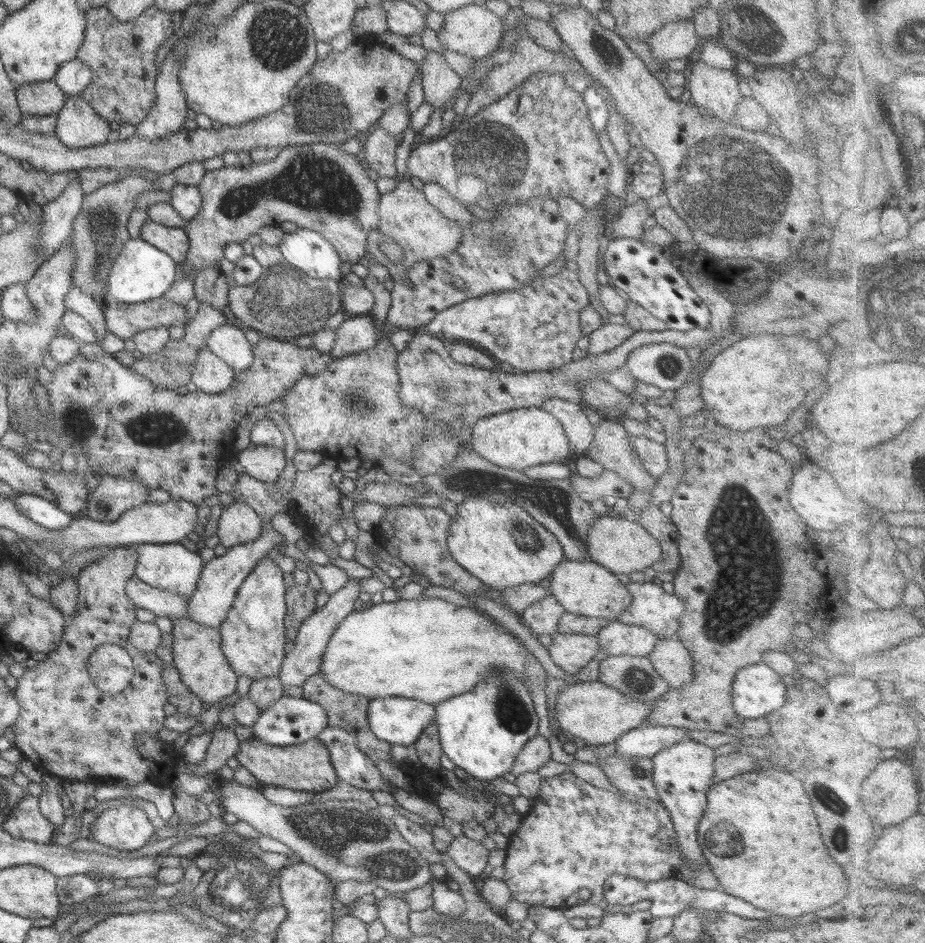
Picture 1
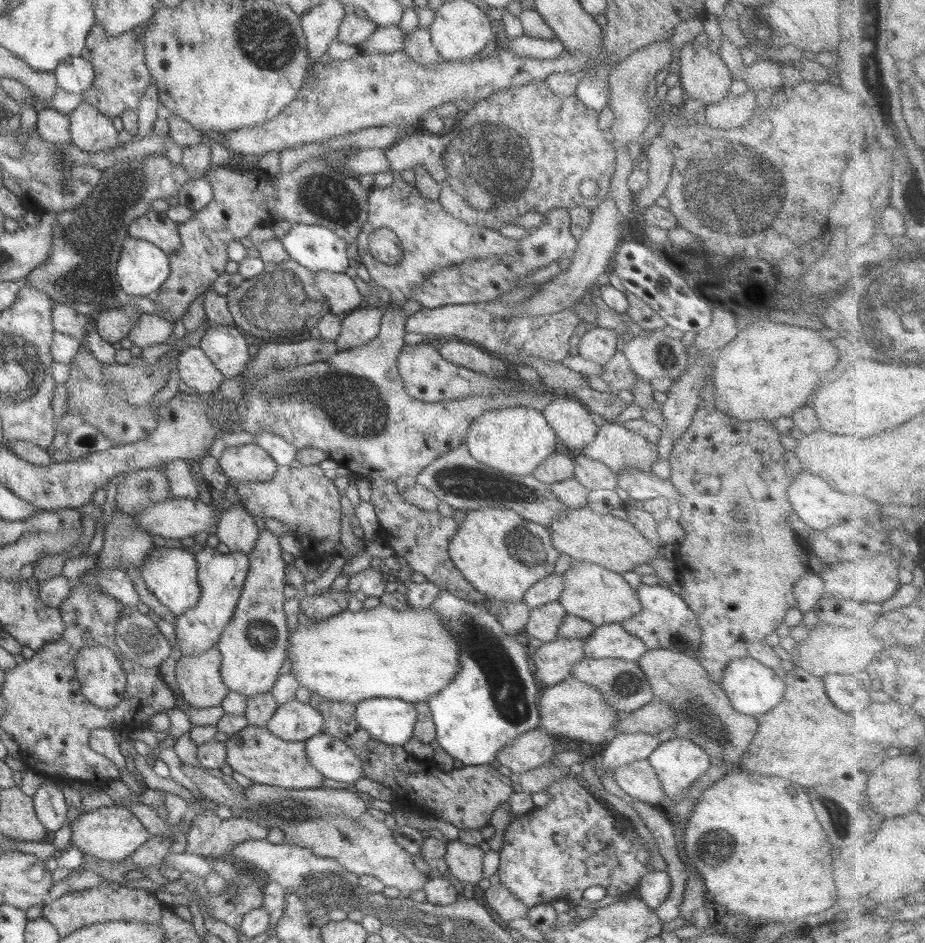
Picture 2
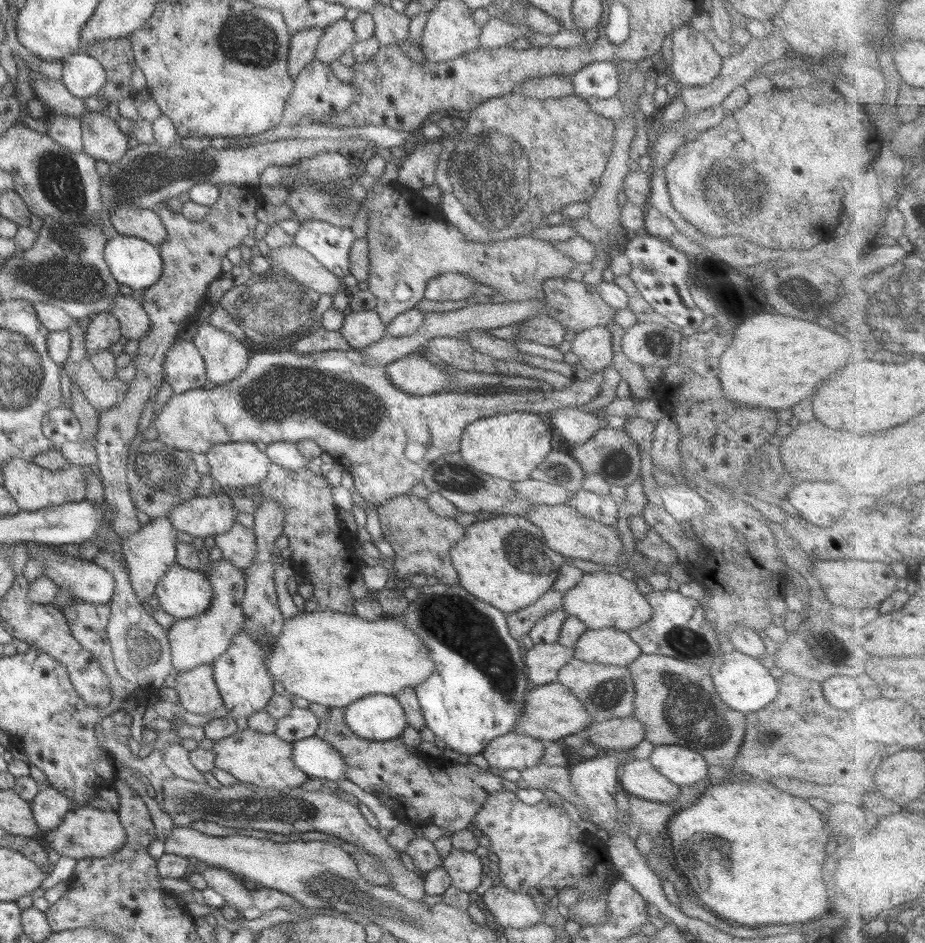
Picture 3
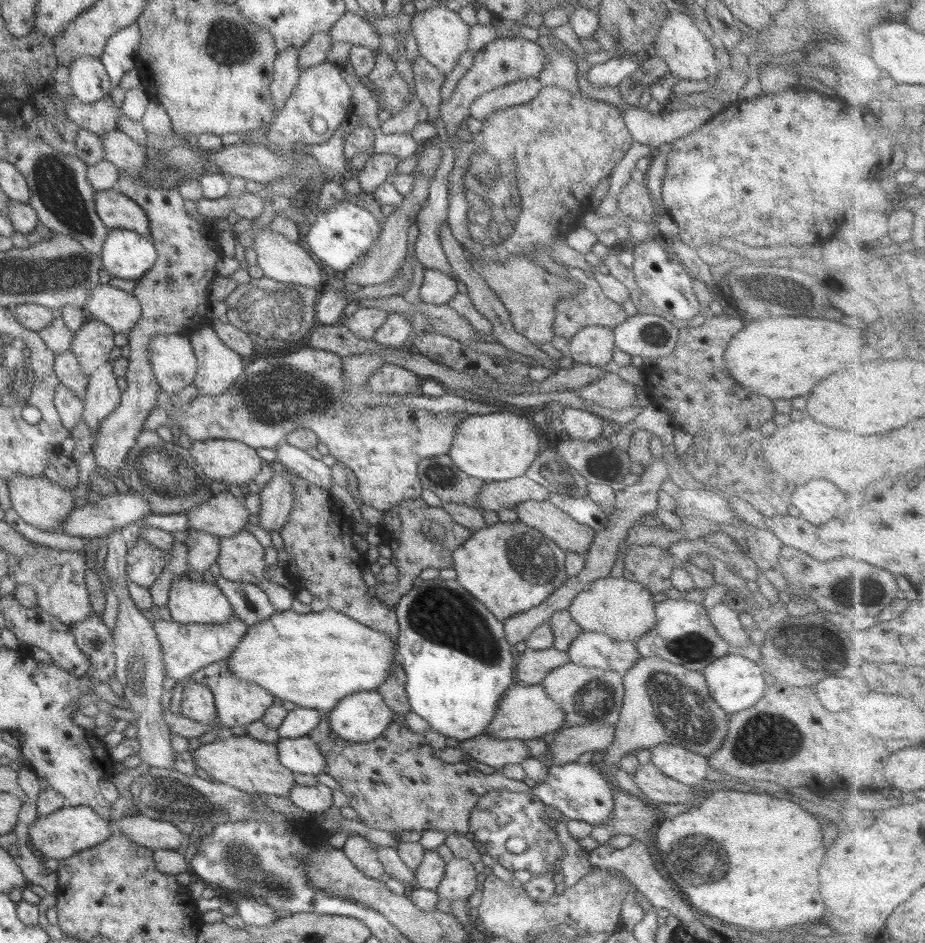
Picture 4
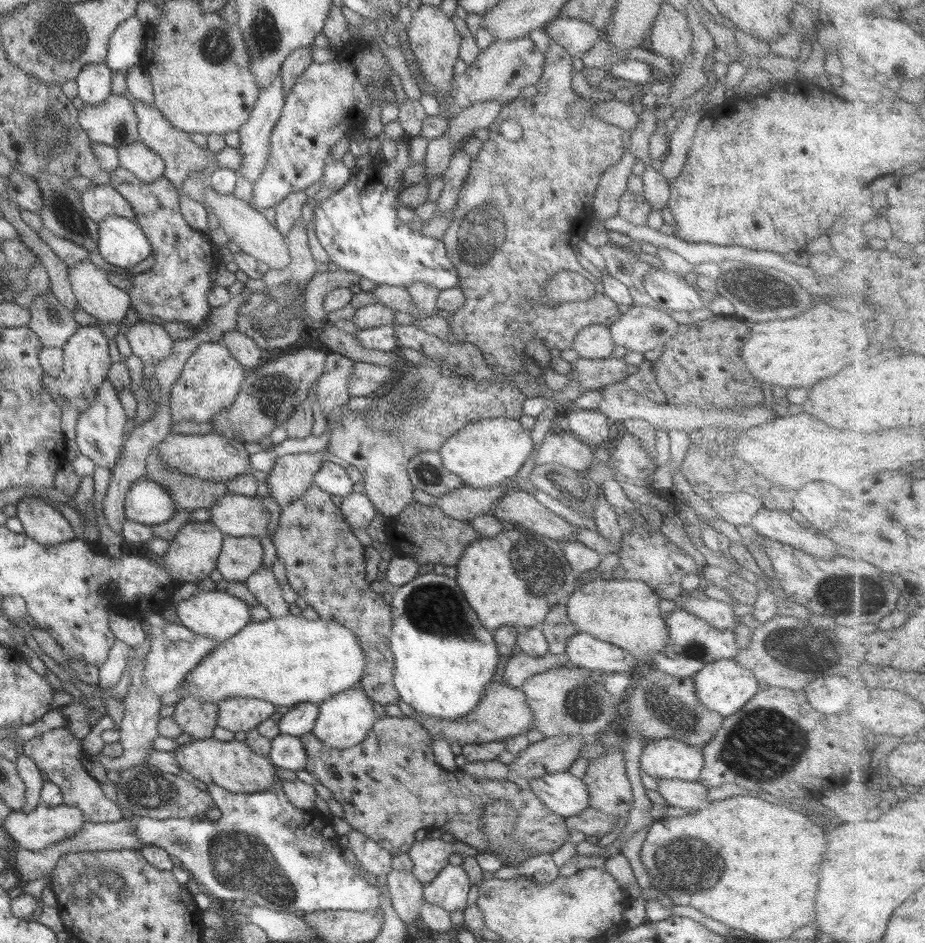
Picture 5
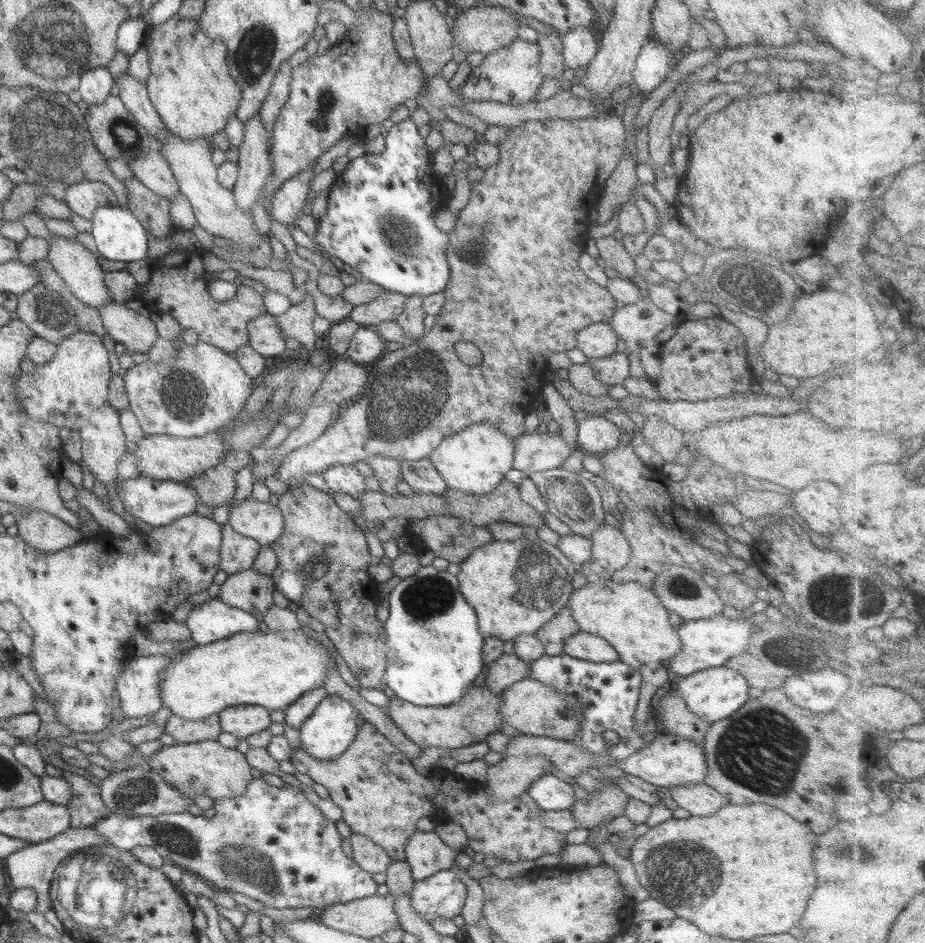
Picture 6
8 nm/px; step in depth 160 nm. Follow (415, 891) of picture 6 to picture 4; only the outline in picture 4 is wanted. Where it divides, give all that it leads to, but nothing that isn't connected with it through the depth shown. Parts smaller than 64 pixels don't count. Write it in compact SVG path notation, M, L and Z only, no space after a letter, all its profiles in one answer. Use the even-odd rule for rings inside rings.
M454 857L445 863L445 873L435 890L440 899L448 898L450 901L464 900L476 890L477 872L472 863Z

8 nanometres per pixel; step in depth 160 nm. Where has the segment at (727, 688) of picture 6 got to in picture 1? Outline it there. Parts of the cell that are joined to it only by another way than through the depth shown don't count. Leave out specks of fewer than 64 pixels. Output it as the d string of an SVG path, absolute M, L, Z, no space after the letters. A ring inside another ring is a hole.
M754 663L733 676L733 707L746 720L759 719L780 709L787 700L787 685L769 666Z

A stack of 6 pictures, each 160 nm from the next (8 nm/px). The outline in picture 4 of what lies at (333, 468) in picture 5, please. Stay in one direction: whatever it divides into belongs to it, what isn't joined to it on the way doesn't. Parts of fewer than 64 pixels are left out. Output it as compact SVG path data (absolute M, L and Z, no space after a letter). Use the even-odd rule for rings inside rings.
M286 441L282 442L276 449L280 462L286 470L300 476L308 483L318 486L326 491L331 491L332 481L331 467L323 464L322 461L312 459L309 453L295 448Z

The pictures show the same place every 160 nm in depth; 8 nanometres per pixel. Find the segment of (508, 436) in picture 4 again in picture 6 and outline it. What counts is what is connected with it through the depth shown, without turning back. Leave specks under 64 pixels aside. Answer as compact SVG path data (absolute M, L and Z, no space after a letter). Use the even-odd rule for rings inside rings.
M488 422L474 423L446 438L429 458L449 489L455 489L464 496L484 495L506 480L506 473L514 464L514 442L516 439L508 438L498 426Z

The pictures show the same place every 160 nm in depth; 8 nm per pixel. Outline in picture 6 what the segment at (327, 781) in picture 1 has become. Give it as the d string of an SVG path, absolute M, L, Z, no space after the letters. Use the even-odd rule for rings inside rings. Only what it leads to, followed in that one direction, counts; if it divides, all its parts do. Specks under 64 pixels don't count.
M206 740L190 744L178 744L163 747L149 756L146 766L152 772L157 772L164 780L179 790L186 798L194 799L199 794L205 794L212 800L220 798L236 798L245 793L251 783L252 767L236 748L230 749L217 740Z

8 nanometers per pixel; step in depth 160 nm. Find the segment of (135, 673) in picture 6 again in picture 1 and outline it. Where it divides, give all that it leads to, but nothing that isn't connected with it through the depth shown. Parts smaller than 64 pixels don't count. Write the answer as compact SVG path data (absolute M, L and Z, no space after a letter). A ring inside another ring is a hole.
M264 529L254 542L233 546L227 549L225 554L216 556L205 563L196 591L187 600L187 618L198 624L219 629L222 622L226 620L228 611L235 601L236 593L244 580L252 574L252 570L256 568L256 563L261 558L269 552L275 552L274 548L279 542L285 542L285 539L278 531Z

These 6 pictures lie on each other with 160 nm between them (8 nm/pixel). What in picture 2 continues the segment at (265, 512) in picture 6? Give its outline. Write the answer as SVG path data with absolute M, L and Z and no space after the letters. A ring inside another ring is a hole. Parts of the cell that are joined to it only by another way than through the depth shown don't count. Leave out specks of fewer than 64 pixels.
M176 498L166 500L144 509L134 515L134 523L143 528L143 531L149 532L152 537L168 539L171 543L178 544L182 538L193 536L198 532L207 531L216 525L217 518L222 512L221 507L204 504L202 500L192 500L190 498Z

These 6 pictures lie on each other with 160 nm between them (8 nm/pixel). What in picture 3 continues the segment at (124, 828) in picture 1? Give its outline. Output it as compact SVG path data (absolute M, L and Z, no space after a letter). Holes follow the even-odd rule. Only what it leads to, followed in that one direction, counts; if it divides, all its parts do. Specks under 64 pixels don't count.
M91 806L71 808L55 829L44 831L48 848L56 850L60 856L70 856L76 860L113 855L124 846L125 838L117 811L102 811Z

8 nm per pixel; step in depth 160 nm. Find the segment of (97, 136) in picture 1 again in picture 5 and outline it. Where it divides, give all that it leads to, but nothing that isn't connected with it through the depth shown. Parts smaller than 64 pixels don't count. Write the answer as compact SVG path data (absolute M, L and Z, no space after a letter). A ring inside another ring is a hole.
M139 140L117 148L120 167L129 170L142 182L154 182L163 177L164 159Z

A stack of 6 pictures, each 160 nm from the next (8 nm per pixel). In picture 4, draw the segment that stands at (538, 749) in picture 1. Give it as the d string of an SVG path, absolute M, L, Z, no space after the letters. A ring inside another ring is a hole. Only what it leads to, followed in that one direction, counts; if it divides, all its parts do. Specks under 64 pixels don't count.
M474 735L471 739L459 742L459 748L478 760L499 770L507 764L520 764L531 757L523 740L510 738L500 740L488 735Z

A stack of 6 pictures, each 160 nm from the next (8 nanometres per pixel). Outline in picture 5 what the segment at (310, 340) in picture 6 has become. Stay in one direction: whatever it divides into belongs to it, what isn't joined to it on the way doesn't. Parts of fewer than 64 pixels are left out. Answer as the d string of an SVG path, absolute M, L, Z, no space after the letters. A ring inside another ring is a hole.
M340 268L335 271L317 271L303 290L301 318L306 326L322 325L322 320L325 318L323 299L330 291L336 287L349 287L351 284L357 284L361 278L359 274Z

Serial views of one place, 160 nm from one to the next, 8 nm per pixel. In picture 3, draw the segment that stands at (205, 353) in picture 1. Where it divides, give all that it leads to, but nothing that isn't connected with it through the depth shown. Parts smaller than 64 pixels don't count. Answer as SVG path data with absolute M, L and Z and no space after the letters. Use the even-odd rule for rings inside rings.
M177 340L166 351L163 372L176 394L202 389L207 380L204 359L191 340Z

